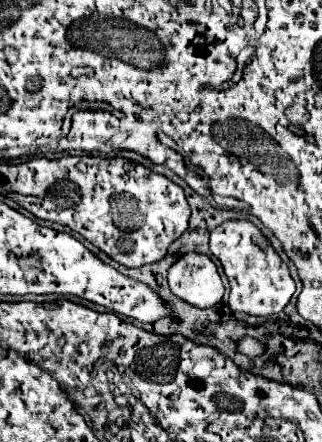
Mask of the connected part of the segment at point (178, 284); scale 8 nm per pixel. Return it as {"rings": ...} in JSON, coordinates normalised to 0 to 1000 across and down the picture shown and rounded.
{"rings":[[[587,570],[556,579],[519,615],[525,656],[593,692],[661,692],[693,674],[693,638],[674,602],[634,575]]]}

